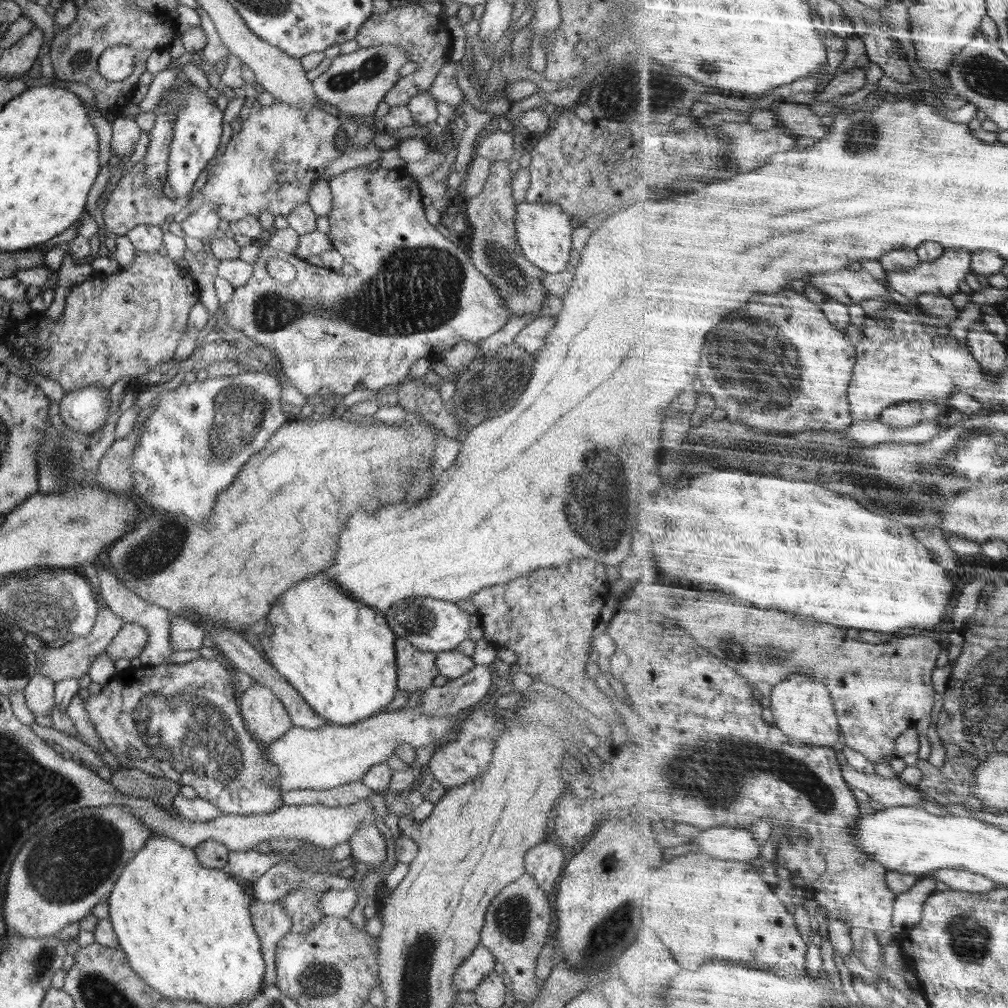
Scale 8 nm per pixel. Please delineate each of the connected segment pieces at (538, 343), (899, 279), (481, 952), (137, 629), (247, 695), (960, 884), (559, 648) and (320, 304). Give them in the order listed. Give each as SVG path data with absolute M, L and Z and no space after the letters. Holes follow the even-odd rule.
M536 316L515 336L513 342L524 350L526 354L536 355L545 345L546 335L550 334L556 321L556 316Z
M947 249L947 252L944 253L942 258L934 262L923 262L918 268L913 268L910 271L888 271L887 280L890 287L912 300L918 299L924 293L936 293L951 297L960 291L960 284L974 271L973 251L966 249Z
M479 945L474 949L472 955L467 956L452 975L457 990L473 992L494 971L494 959L494 955L484 946Z
M128 622L119 628L118 634L113 636L106 653L114 662L120 658L136 658L147 642L148 633L145 628L139 624Z
M258 683L242 691L239 710L249 732L263 746L277 741L293 727L282 702L269 688Z
M940 869L933 873L933 878L946 883L952 889L972 893L986 894L1000 886L993 878L968 869Z
M576 558L562 566L534 570L532 574L509 583L481 588L469 599L477 606L477 614L483 627L483 638L497 650L508 648L518 656L520 671L529 674L534 681L544 682L563 690L590 710L590 696L596 696L596 683L586 675L586 661L590 654L592 631L606 617L611 606L606 596L606 568L592 558Z
M367 165L347 170L334 175L329 180L332 192L332 210L327 215L330 223L329 238L334 247L343 256L345 262L356 268L355 275L345 275L308 263L307 260L298 258L294 253L274 250L268 246L262 247L256 262L253 264L253 275L246 281L244 286L238 287L232 294L232 299L226 303L226 316L230 327L240 331L260 346L261 352L270 353L278 357L283 365L283 373L288 376L288 381L294 385L306 397L314 396L316 393L326 392L330 397L340 399L356 389L372 389L373 391L388 391L409 378L412 364L419 358L433 360L433 357L443 354L446 350L456 346L459 342L477 343L486 337L498 332L512 315L505 302L501 299L497 288L472 264L469 255L458 247L458 242L452 243L446 236L442 236L438 230L431 226L426 220L424 207L422 207L422 194L418 188L418 182L413 179L405 168L386 169L378 167L370 170ZM270 258L282 258L294 265L296 276L293 282L282 284L268 275L268 260Z

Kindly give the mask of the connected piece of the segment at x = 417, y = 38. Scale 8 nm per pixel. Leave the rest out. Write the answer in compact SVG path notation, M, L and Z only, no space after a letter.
M416 2L401 8L390 6L386 14L371 15L362 24L362 28L358 30L355 39L360 48L395 44L403 48L407 52L407 58L417 64L416 70L412 74L400 78L396 86L392 86L386 94L383 101L388 103L390 107L405 105L414 96L429 91L442 65L451 60L453 51L451 32L446 22L439 16L428 14Z

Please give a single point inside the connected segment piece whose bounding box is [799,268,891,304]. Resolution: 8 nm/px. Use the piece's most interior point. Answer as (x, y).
(849, 286)

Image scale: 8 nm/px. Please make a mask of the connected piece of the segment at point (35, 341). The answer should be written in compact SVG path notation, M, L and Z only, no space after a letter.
M139 250L136 253L133 263L130 264L129 267L121 268L116 274L107 275L104 280L92 278L86 282L74 285L70 290L70 294L66 295L63 314L57 320L53 321L44 314L42 318L38 318L38 322L34 322L32 328L28 328L28 321L17 322L16 325L7 330L7 333L4 334L2 338L2 342L6 345L6 348L10 350L12 356L19 356L26 364L26 367L29 368L29 372L41 374L46 378L51 378L59 382L66 393L80 390L91 384L99 384L103 386L103 388L110 389L117 380L124 378L124 376L129 376L131 379L140 382L140 380L145 378L147 372L154 370L154 367L162 364L165 360L168 361L173 358L180 339L187 333L189 312L198 300L197 282L193 279L188 269L179 267L168 255L160 255L158 251L146 252Z

